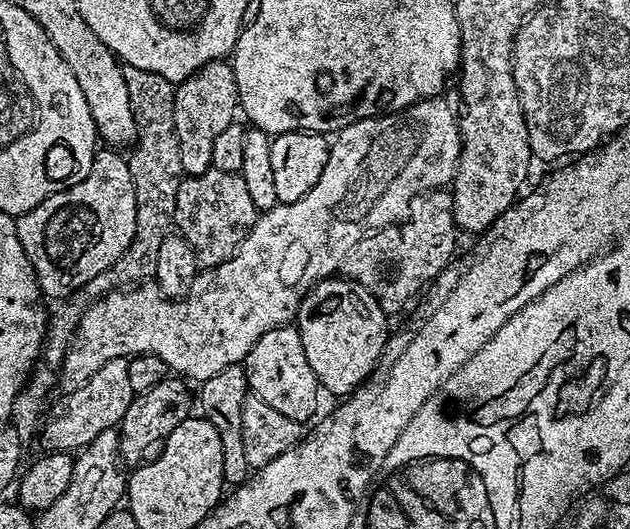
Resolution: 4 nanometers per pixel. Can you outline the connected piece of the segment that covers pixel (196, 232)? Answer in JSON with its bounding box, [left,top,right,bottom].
[173,167,257,269]

